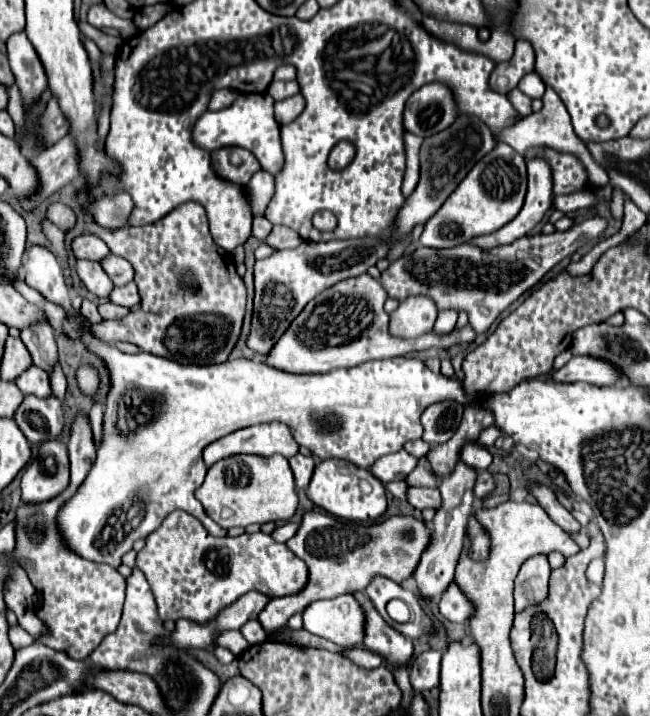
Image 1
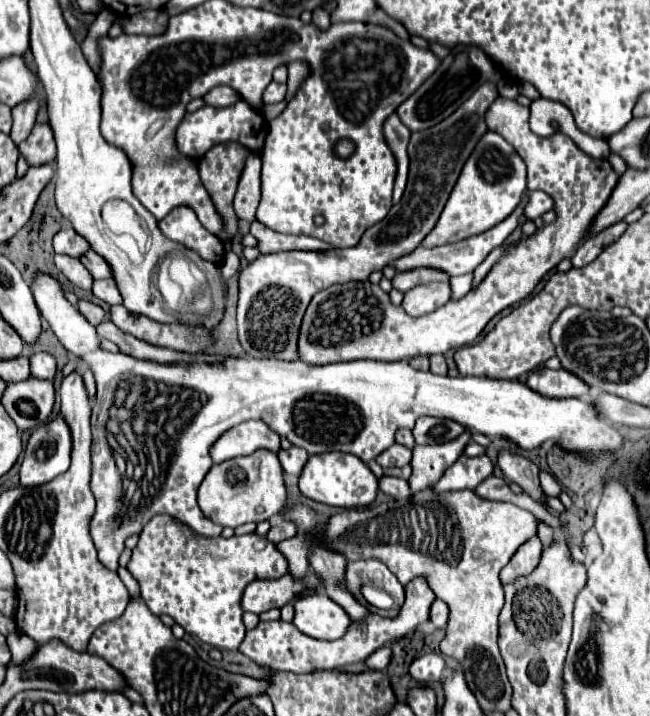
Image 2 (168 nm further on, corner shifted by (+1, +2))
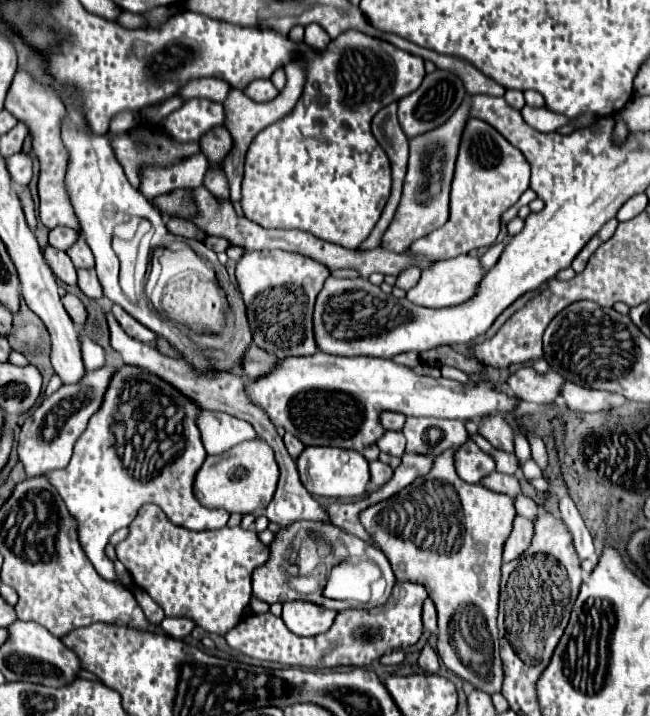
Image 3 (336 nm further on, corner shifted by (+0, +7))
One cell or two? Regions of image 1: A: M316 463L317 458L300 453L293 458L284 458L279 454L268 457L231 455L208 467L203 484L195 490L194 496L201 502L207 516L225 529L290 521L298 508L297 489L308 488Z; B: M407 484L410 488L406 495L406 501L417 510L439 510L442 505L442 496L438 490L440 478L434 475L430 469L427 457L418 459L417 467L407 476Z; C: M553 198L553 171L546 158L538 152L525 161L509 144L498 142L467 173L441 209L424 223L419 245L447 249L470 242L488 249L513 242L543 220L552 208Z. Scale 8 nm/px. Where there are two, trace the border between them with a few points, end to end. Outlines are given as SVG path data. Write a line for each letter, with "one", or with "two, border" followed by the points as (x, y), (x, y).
A: two, border (288, 458), (289, 468), (292, 471), (293, 481), (297, 488)
B: two, border (410, 487), (428, 486), (437, 489)
C: two, border (526, 161), (527, 186), (520, 210), (502, 227), (491, 233), (473, 237), (469, 241)

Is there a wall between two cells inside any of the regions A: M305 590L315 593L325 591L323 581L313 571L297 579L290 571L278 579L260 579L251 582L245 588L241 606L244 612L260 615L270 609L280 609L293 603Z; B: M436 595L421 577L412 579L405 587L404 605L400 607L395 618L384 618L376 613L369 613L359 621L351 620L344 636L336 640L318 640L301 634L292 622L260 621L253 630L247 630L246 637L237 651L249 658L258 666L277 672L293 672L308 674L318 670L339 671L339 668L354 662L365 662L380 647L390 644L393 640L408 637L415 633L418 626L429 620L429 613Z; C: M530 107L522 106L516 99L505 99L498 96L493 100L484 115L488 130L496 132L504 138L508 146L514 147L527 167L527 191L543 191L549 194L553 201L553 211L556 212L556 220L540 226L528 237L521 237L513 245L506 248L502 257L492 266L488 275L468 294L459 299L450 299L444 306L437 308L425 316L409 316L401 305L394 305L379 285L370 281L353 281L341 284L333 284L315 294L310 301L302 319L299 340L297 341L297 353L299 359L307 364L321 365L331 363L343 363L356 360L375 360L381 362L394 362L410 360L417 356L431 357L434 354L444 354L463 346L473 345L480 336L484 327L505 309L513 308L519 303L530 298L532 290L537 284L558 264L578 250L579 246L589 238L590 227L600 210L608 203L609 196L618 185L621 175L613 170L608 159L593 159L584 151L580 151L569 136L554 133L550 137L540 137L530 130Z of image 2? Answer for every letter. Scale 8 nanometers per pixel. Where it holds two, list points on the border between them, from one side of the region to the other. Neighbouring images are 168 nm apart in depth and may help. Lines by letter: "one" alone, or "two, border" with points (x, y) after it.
A: one
B: one
C: one

